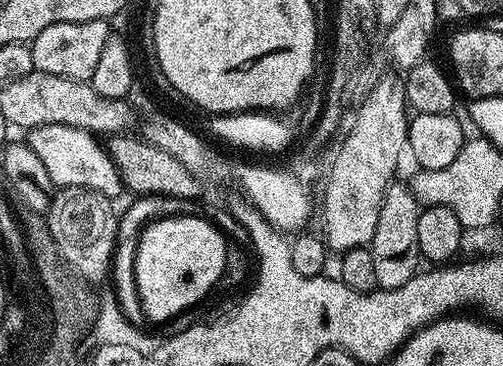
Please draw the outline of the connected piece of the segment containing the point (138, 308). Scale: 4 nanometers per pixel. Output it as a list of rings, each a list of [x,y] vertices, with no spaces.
[[[137,196],[134,204],[126,212],[120,213],[117,221],[117,237],[115,238],[115,250],[111,258],[109,267],[108,283],[113,284],[113,296],[117,299],[117,308],[121,311],[121,316],[133,328],[146,327],[145,311],[143,302],[139,298],[139,286],[135,282],[135,254],[139,250],[139,237],[141,231],[152,224],[154,220],[162,220],[165,216],[199,216],[215,226],[226,241],[233,246],[245,246],[249,244],[247,230],[236,220],[228,207],[208,208],[197,200],[180,200],[174,196]]]

